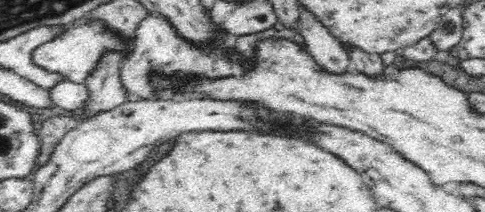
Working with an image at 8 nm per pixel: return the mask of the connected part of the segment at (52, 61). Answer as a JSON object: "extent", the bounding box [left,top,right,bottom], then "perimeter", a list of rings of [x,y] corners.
{"extent":[31,17,137,84],"perimeter":[[[95,17],[81,20],[82,23],[73,22],[69,26],[62,27],[53,37],[31,51],[33,66],[44,70],[46,73],[60,74],[66,81],[74,84],[87,83],[87,78],[93,76],[93,72],[99,68],[101,60],[107,54],[120,54],[129,57],[135,52],[137,42],[136,35],[127,35],[117,31],[115,27],[107,25],[105,21]]]}

